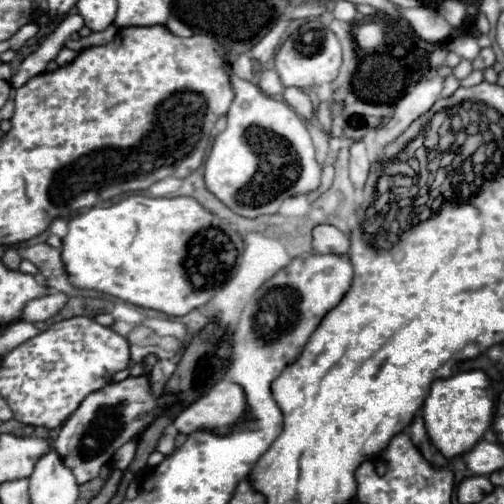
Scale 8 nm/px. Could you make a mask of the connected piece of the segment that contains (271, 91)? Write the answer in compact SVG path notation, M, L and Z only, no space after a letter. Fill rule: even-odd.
M274 69L262 71L258 85L266 95L278 95L284 89L284 85L282 85L282 81L280 81L280 77L278 77L278 73Z

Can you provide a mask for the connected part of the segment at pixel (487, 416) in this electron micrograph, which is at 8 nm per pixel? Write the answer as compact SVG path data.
M484 371L458 373L448 379L436 379L422 407L422 419L430 441L446 459L468 453L488 431L494 417L494 391Z

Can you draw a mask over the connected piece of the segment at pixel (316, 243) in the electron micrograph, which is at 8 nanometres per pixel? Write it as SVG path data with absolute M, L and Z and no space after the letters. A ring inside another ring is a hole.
M316 225L312 229L314 253L348 253L348 237L332 225Z

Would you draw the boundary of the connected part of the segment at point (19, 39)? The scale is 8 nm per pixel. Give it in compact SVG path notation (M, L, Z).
M26 23L24 27L20 27L20 29L10 37L10 41L4 43L4 51L6 51L6 49L20 49L20 47L22 47L28 39L32 39L38 31L40 31L40 25L36 25L36 23Z

